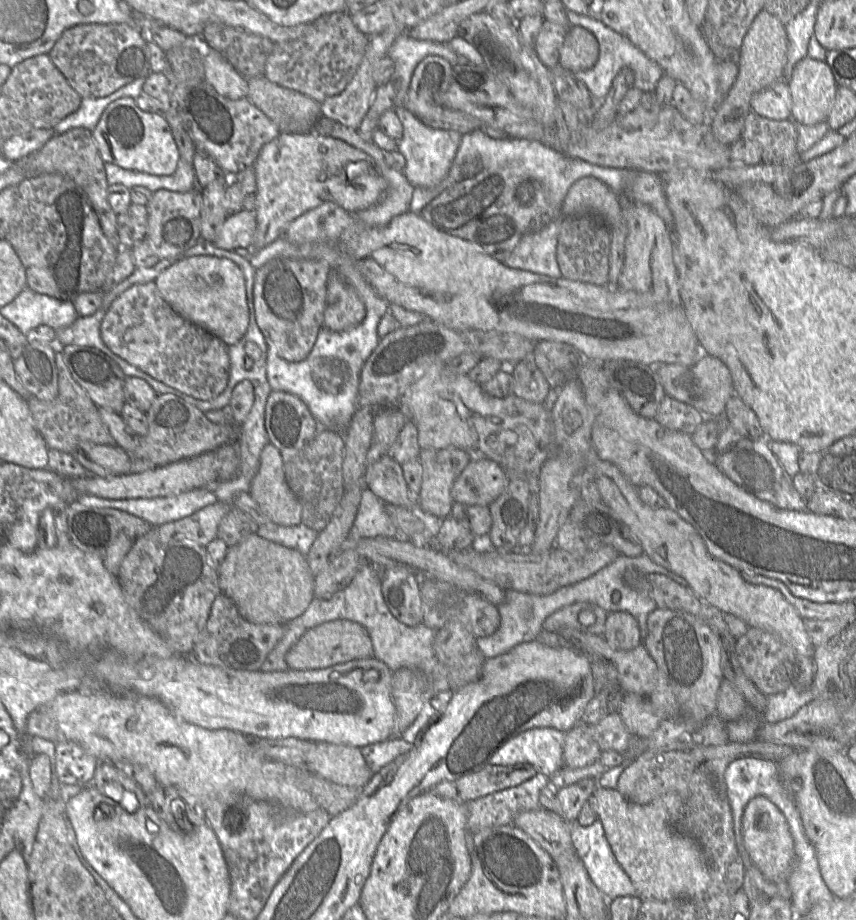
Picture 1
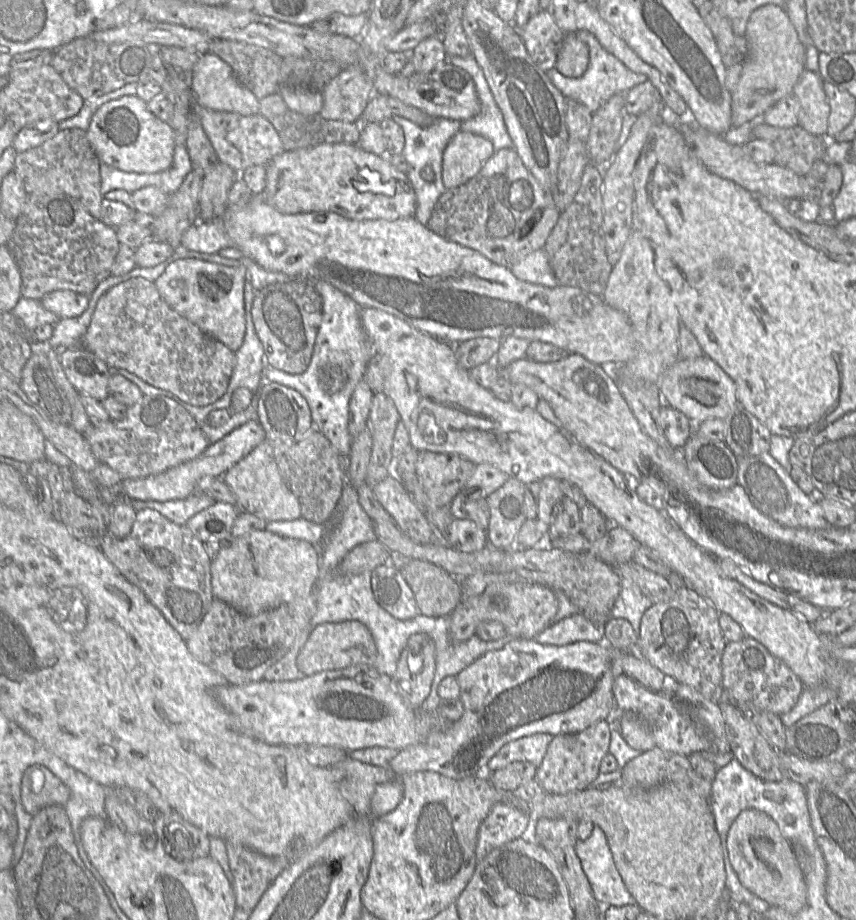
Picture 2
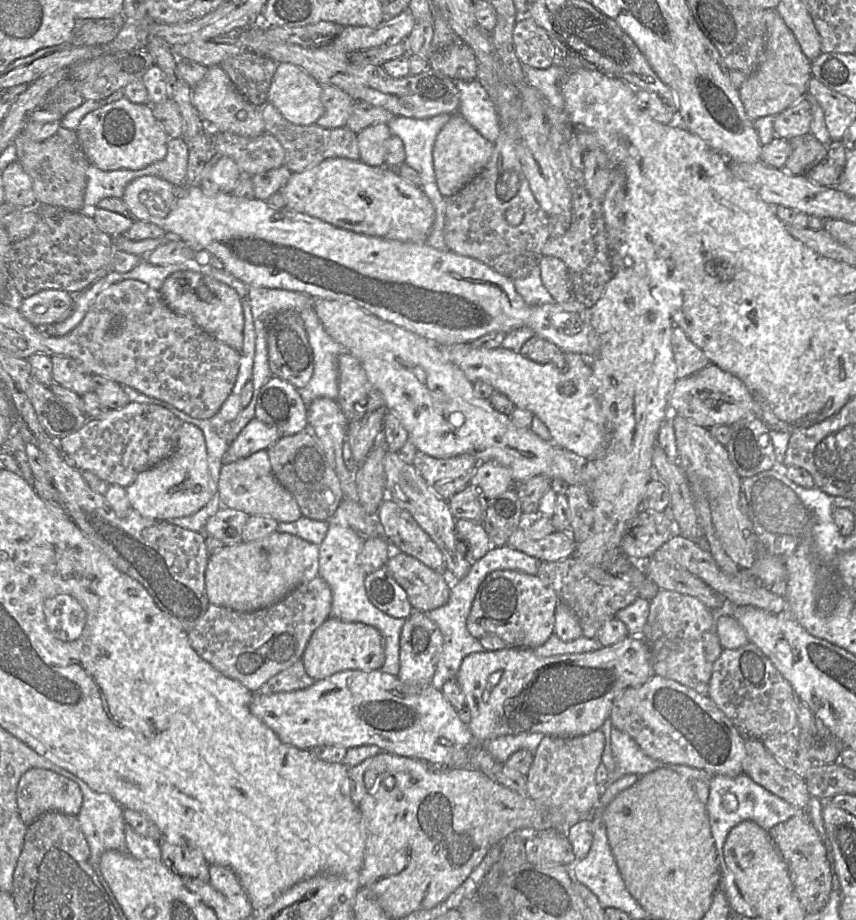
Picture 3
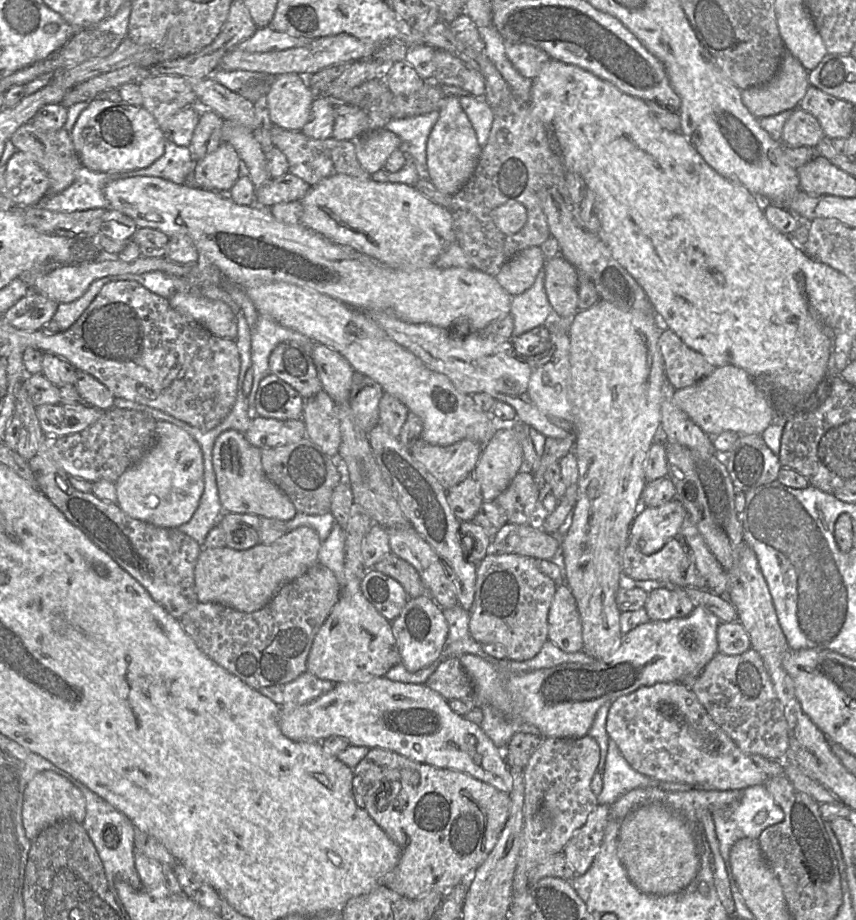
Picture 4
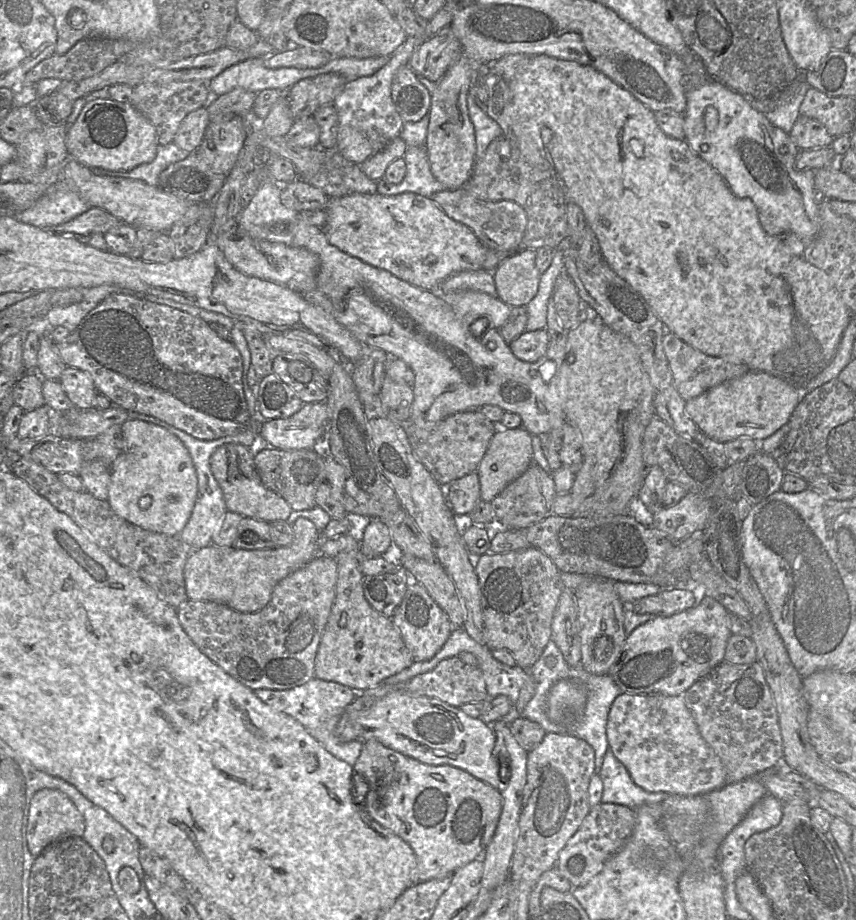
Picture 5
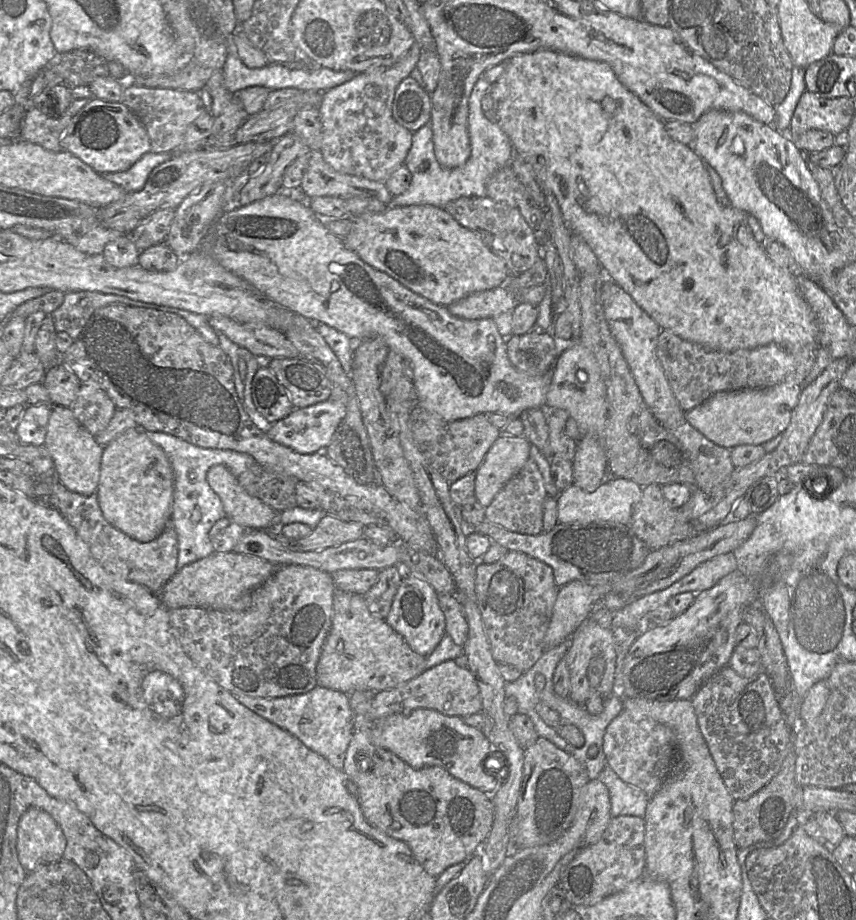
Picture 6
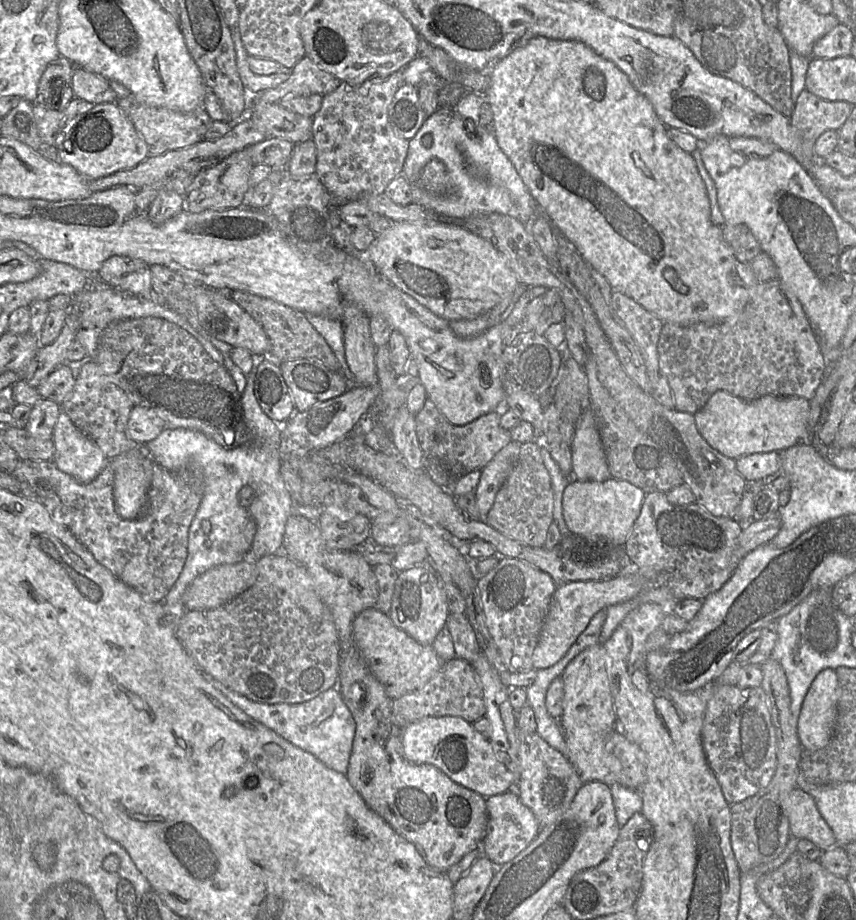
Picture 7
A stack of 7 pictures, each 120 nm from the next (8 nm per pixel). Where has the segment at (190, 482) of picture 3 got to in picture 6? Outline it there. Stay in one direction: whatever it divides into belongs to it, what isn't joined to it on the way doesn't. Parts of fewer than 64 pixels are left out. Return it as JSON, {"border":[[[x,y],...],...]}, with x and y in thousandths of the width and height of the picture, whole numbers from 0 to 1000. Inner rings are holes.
{"border":[[[151,466],[121,486],[114,540],[121,562],[132,572],[164,589],[180,587],[200,564],[203,538],[201,501],[167,466]]]}

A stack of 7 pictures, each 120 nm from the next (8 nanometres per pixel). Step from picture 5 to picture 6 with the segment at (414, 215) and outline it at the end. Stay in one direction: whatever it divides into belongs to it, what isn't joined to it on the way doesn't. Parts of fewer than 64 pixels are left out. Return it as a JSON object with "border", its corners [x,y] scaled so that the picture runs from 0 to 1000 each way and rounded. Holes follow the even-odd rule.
{"border":[[[505,223],[454,225],[445,232],[412,236],[411,248],[401,262],[429,287],[515,333],[522,334],[554,317],[589,310],[596,299],[589,283],[567,265],[558,253],[537,245],[519,226]]]}

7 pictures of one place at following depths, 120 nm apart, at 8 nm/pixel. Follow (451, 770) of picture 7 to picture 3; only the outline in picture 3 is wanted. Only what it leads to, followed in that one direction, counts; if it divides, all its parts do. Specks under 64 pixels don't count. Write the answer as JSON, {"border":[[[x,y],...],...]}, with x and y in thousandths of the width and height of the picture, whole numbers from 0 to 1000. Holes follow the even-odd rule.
{"border":[[[402,728],[369,739],[363,746],[315,755],[298,753],[292,771],[308,787],[318,792],[333,809],[363,815],[370,811],[391,810],[403,814],[424,810],[439,810],[446,816],[468,823],[500,828],[511,834],[551,835],[576,846],[581,851],[605,862],[613,862],[614,845],[579,827],[568,811],[558,810],[541,786],[535,773],[516,753],[504,743],[478,746],[464,735],[439,728]]]}

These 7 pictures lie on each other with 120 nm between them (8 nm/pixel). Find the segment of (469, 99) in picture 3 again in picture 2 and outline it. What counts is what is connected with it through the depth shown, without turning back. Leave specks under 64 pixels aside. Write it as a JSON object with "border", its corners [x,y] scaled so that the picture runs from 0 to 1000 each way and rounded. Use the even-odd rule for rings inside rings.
{"border":[[[551,58],[543,62],[527,62],[523,65],[544,76],[551,84],[561,112],[560,123],[539,133],[539,141],[571,151],[578,164],[598,161],[598,152],[591,141],[585,121],[581,116],[567,83]]]}

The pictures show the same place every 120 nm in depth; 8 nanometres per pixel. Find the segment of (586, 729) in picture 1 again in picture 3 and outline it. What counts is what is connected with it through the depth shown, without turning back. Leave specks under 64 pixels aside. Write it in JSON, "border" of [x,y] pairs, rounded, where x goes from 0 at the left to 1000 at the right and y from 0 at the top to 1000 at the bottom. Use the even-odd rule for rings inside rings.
{"border":[[[700,792],[681,800],[637,800],[623,820],[620,835],[613,843],[613,863],[641,878],[666,877],[678,884],[692,884],[701,868],[695,841],[706,811],[707,800]]]}

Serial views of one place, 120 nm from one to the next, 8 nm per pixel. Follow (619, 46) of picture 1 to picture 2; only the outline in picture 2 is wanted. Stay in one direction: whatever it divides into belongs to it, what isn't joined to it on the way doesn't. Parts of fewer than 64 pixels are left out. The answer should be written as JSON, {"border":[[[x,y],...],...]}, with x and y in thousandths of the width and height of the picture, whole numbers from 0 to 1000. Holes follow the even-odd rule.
{"border":[[[674,33],[672,36],[688,54],[688,70],[682,80],[675,85],[665,85],[650,74],[638,77],[646,92],[661,108],[673,109],[694,123],[718,102],[731,102],[736,97],[757,88],[756,83],[737,77],[716,59],[708,55],[690,35]]]}

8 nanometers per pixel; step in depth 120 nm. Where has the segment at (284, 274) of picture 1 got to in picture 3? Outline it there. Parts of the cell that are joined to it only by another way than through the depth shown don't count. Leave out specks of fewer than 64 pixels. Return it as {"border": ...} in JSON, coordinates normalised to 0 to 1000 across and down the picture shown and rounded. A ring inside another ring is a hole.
{"border":[[[343,337],[321,341],[312,351],[312,384],[318,408],[324,409],[346,423],[356,421],[366,408],[366,382],[350,342]]]}

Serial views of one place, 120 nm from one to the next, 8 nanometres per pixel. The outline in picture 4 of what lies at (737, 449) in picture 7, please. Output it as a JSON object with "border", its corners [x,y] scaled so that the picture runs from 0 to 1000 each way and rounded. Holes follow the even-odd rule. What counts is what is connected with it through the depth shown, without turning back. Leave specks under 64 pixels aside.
{"border":[[[856,397],[836,399],[829,408],[812,417],[790,423],[786,434],[831,475],[846,468],[888,473],[905,458],[903,443],[893,427],[870,402]]]}

